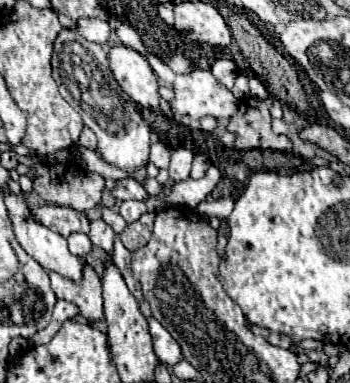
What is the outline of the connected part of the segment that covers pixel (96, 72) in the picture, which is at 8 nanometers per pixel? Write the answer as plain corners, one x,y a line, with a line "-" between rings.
65,28
55,40
51,66
59,94
81,114
83,124
95,132
103,160
127,170
129,174
137,172
141,166
147,166
151,128
141,118
137,104
127,98
115,82
107,66
107,52
99,44
93,44

